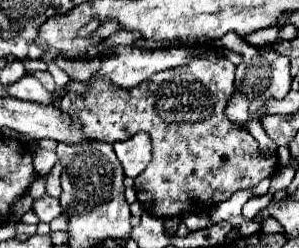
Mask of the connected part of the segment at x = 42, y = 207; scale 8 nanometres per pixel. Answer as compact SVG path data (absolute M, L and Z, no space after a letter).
M43 196L43 198L39 198L39 200L33 202L33 212L41 218L41 222L51 222L59 214L63 214L63 206L59 204L57 198Z

